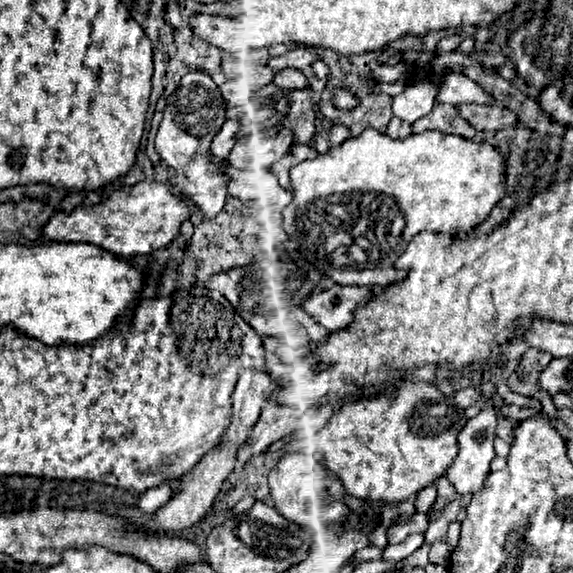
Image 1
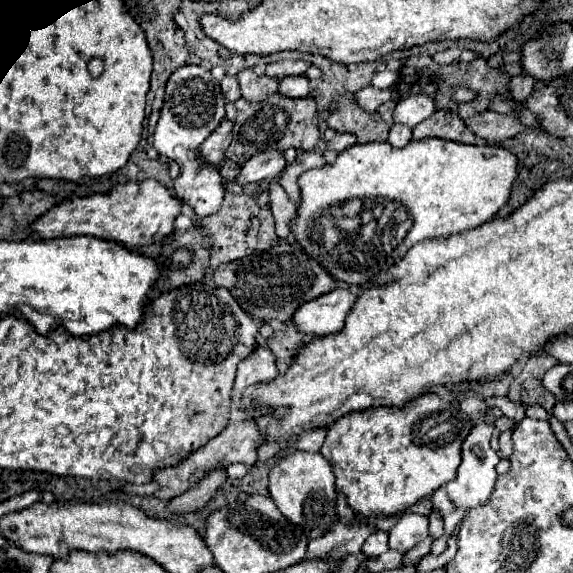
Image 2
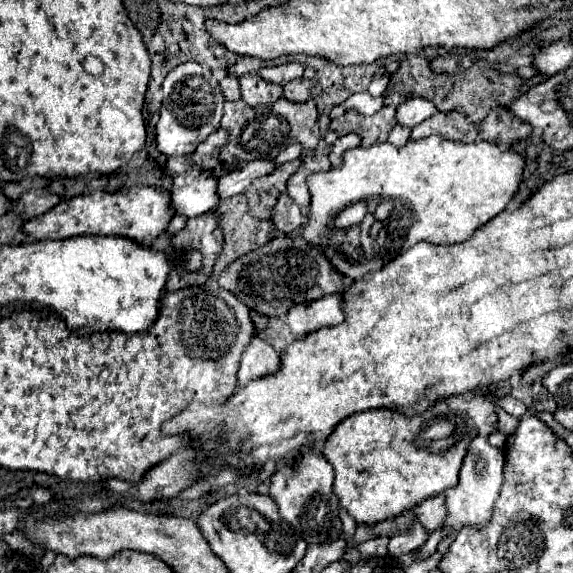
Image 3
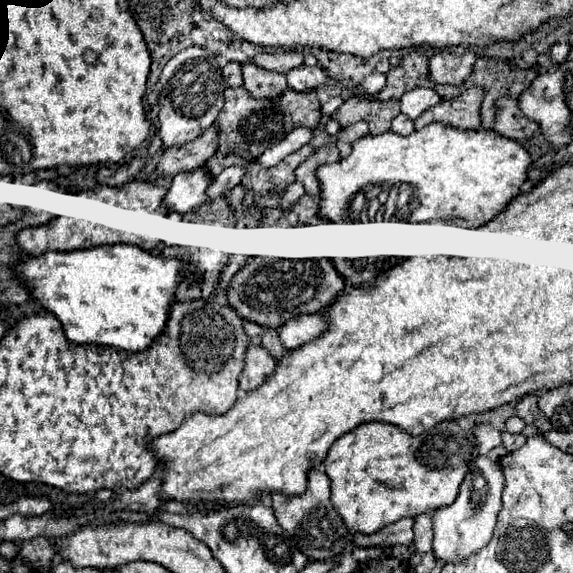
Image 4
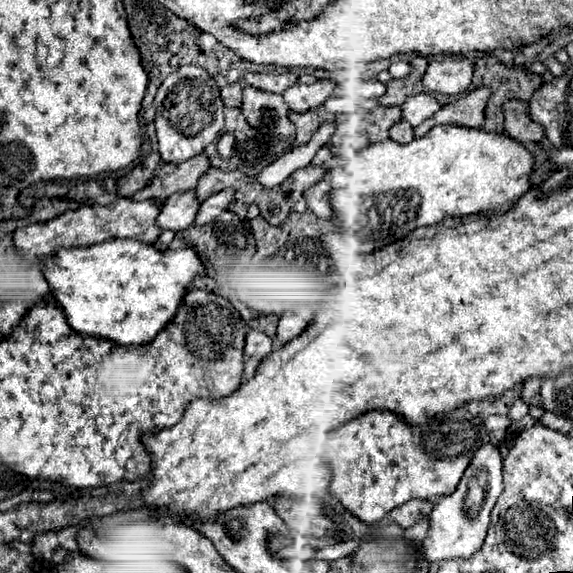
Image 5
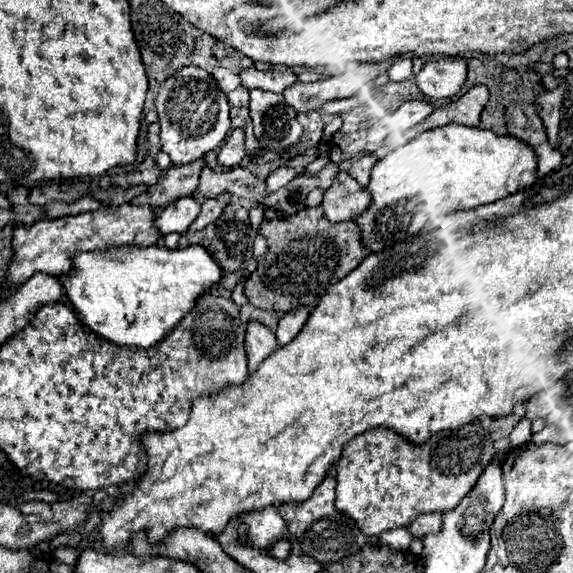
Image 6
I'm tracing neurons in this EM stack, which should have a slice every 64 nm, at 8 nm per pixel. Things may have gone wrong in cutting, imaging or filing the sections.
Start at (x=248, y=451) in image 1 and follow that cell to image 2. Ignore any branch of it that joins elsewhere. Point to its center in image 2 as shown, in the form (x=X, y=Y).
(x=238, y=443)

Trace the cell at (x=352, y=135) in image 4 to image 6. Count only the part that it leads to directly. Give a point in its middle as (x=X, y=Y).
(x=362, y=169)

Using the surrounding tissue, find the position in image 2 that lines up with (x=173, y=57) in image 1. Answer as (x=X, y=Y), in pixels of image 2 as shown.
(x=173, y=52)

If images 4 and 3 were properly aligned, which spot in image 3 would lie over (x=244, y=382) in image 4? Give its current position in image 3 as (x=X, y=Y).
(x=246, y=367)

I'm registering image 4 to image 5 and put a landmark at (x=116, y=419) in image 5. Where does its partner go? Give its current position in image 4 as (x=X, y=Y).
(x=114, y=427)

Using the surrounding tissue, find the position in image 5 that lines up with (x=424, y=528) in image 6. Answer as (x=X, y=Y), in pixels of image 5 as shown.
(x=420, y=518)

